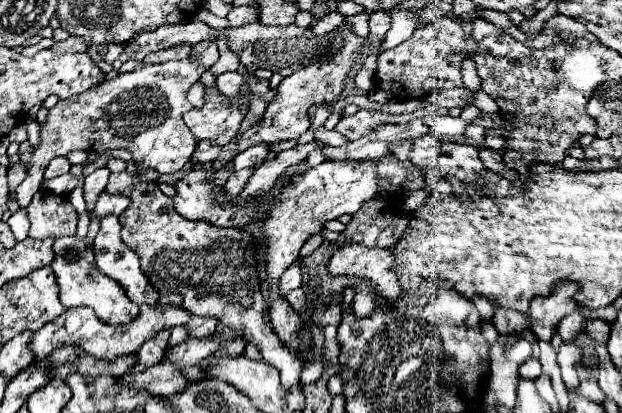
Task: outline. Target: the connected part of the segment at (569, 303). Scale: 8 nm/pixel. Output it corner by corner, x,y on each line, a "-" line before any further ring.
557,282
549,296
535,296
531,300
527,314
531,316
531,330
539,340
551,340
559,320
579,308
575,300
577,292
579,286
575,286
575,282

